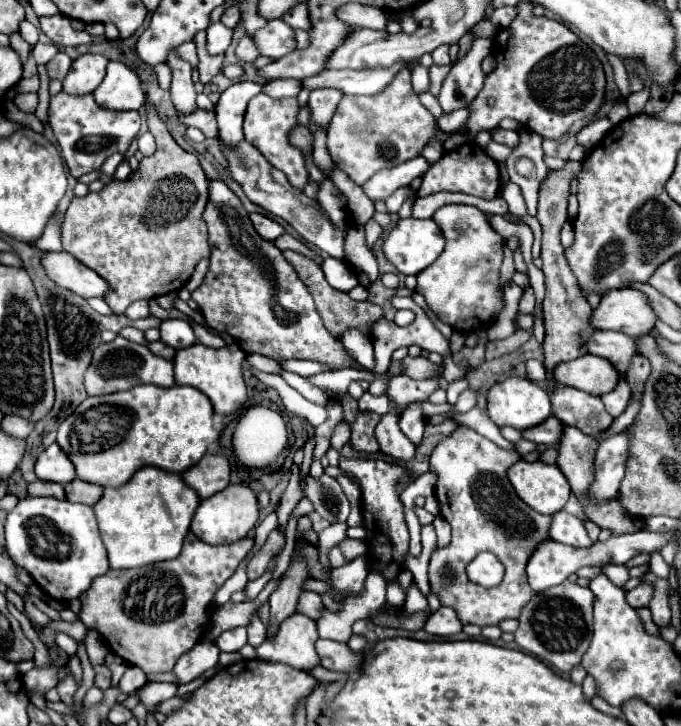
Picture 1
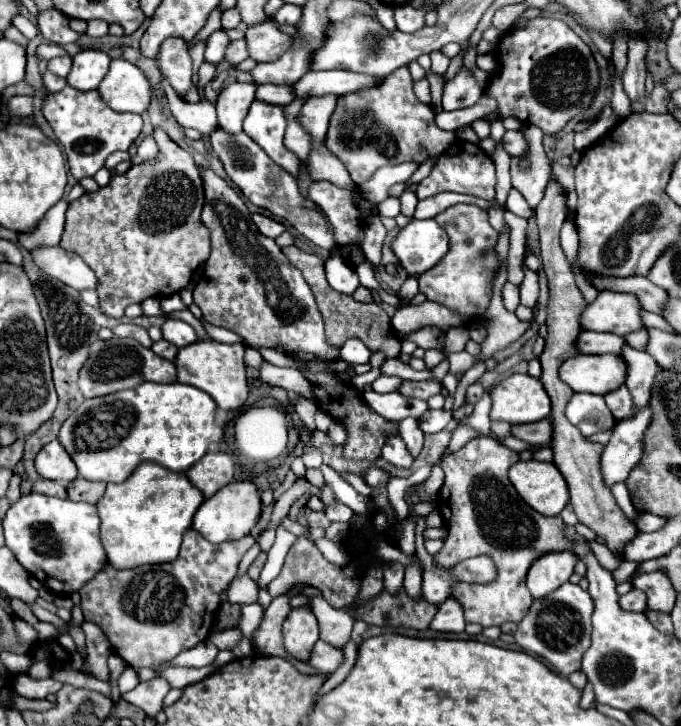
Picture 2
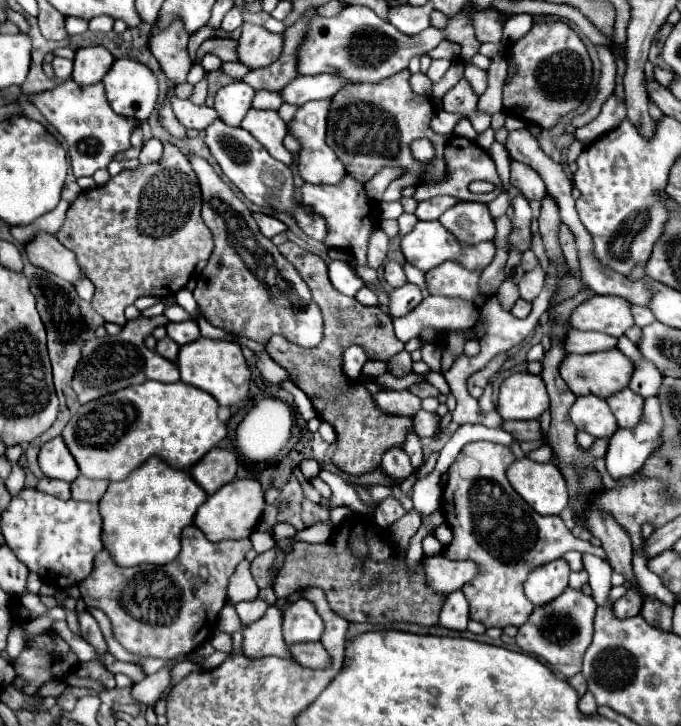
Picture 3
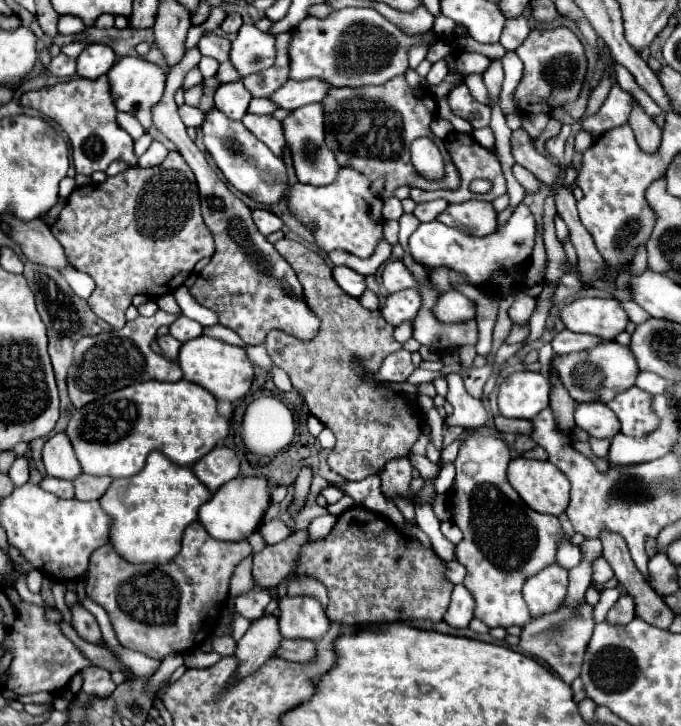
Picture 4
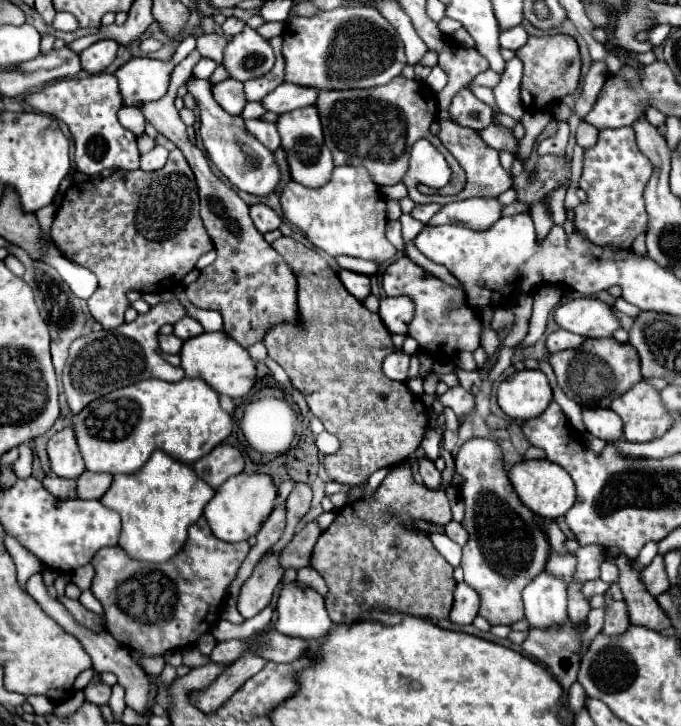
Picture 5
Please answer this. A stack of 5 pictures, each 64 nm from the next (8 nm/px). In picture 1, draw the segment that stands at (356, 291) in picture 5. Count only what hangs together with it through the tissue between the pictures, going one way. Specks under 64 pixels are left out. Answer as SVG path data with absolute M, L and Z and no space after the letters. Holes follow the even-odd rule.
M326 258L324 264L322 264L322 270L324 270L326 280L330 282L330 286L334 286L336 290L348 292L348 290L352 290L354 286L358 286L358 280L356 280L352 268L350 268L344 260Z

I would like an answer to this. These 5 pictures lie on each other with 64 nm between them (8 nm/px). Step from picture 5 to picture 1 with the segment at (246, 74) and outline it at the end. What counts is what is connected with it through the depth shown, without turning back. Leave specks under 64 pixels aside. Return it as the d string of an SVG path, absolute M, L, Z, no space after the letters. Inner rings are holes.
M280 18L270 20L266 24L266 28L258 30L256 36L254 36L254 42L256 42L260 54L268 56L268 58L286 56L288 52L292 52L296 48L294 28Z

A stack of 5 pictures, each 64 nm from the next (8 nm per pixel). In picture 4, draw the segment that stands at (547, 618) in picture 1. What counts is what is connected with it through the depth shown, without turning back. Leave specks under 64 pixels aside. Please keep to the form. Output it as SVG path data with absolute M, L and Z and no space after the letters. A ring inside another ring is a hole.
M562 602L562 606L552 614L540 614L532 616L528 624L524 624L520 632L520 648L524 654L536 656L544 660L566 684L572 684L574 678L580 674L580 664L566 664L574 662L572 658L584 654L584 648L592 636L594 630L594 606L588 602L580 602L578 606L568 606Z

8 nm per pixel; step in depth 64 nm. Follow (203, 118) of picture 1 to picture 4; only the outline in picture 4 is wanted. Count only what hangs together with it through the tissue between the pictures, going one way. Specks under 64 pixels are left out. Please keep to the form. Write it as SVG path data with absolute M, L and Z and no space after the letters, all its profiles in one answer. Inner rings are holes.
M182 104L182 106L178 108L178 114L188 128L190 128L190 126L192 126L192 128L200 128L200 126L204 124L204 120L206 120L206 112L202 112L200 108L188 106L188 104Z

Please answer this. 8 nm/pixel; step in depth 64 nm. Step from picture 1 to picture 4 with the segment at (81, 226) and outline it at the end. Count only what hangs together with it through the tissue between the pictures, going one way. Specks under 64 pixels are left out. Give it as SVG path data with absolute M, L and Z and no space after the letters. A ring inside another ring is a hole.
M178 150L168 152L166 160L156 168L136 166L110 176L102 184L76 188L70 194L58 222L52 226L52 234L64 246L70 264L92 276L96 282L96 290L88 298L88 304L98 318L106 320L114 328L124 328L124 312L136 294L152 298L172 294L186 282L198 260L214 254L214 238L200 214L200 196L194 172Z

